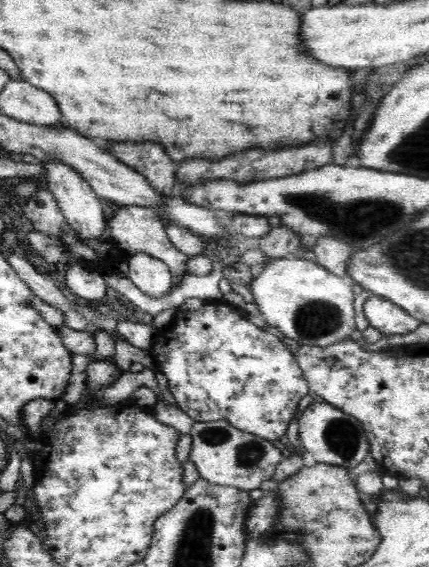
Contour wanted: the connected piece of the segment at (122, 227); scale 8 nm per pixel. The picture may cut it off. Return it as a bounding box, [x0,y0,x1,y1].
[107,206,189,276]

